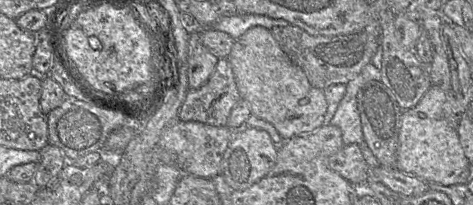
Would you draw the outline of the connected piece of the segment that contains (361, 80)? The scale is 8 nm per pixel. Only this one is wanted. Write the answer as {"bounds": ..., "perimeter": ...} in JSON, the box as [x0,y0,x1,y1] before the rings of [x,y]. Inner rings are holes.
{"bounds":[329,62,381,145],"perimeter":[[[370,62],[354,79],[346,84],[345,95],[329,123],[341,129],[344,145],[360,145],[364,142],[361,117],[357,108],[357,94],[360,88],[371,80],[380,81],[381,70]]]}

